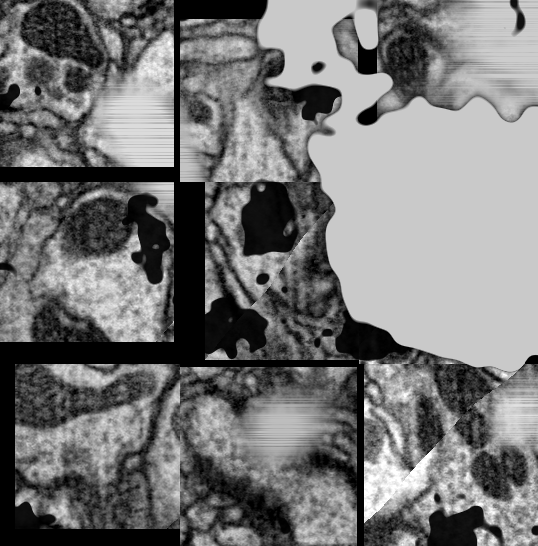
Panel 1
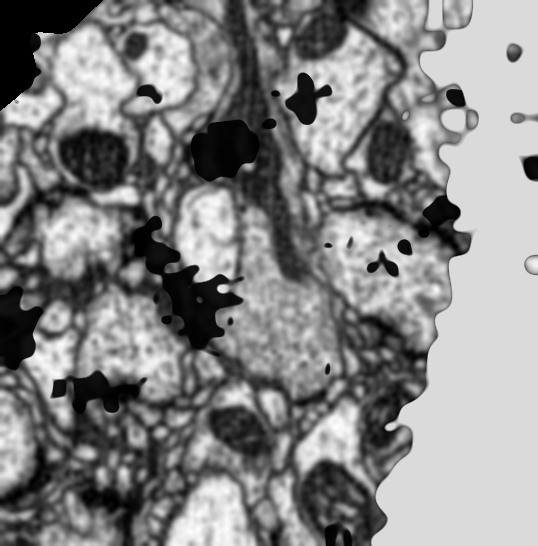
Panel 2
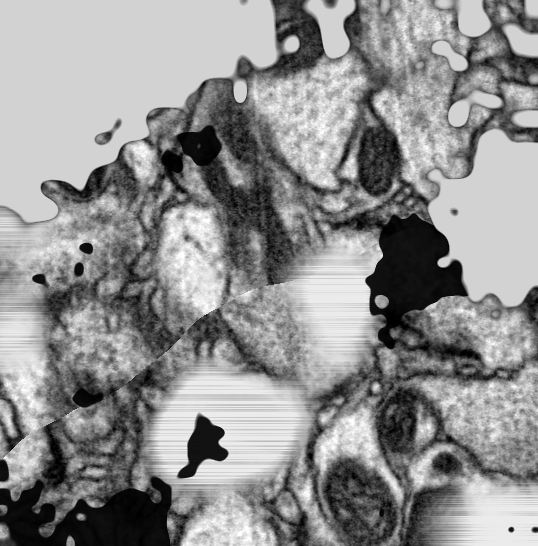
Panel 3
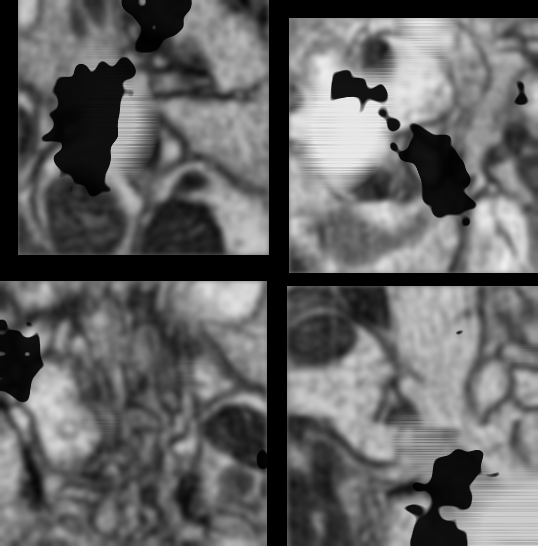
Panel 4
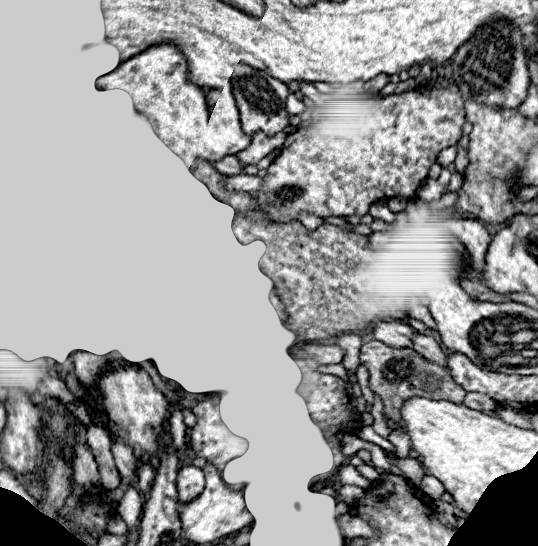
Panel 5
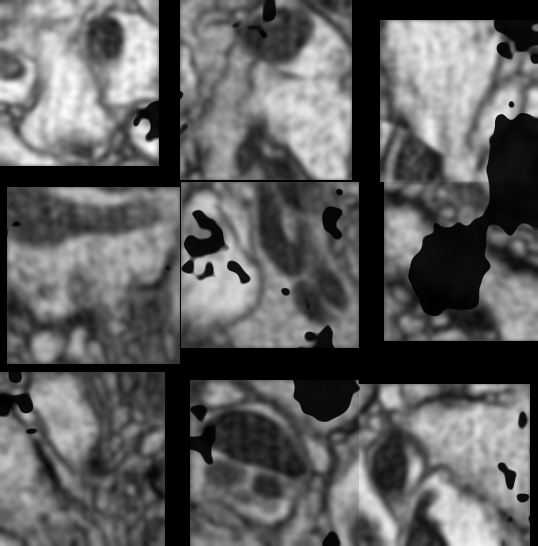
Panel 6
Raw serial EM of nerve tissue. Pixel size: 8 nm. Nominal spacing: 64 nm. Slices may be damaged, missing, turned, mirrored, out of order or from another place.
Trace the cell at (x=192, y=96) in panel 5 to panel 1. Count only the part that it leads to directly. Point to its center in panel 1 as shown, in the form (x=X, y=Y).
(x=109, y=263)

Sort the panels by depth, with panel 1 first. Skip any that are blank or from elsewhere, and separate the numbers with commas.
1, 6, 4, 3, 2, 5

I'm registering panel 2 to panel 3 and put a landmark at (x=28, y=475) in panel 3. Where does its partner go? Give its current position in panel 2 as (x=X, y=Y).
(x=13, y=478)

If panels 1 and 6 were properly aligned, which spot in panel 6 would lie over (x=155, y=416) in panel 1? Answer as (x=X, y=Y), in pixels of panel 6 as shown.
(x=171, y=247)

